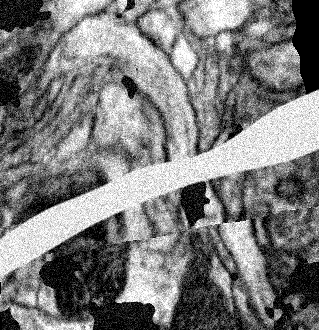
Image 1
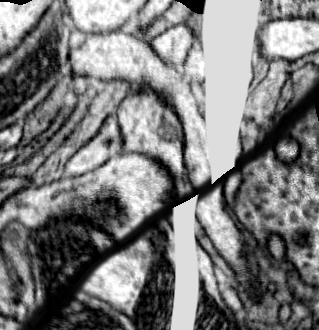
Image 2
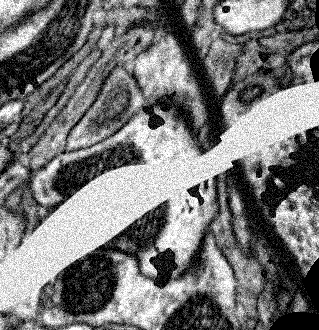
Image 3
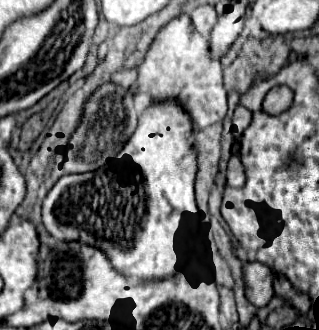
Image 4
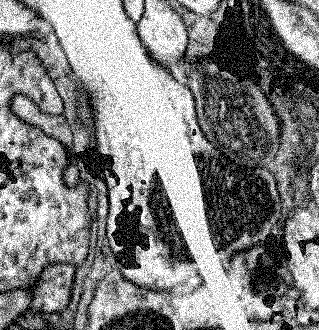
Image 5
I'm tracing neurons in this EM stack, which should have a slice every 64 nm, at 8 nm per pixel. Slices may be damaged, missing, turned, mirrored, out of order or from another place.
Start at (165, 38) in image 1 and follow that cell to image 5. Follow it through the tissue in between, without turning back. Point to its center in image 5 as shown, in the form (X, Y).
(132, 2)

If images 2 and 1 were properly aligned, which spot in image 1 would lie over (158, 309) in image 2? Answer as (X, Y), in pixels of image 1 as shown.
(192, 323)

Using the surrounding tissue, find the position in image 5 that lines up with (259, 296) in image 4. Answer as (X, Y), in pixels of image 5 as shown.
(49, 300)

